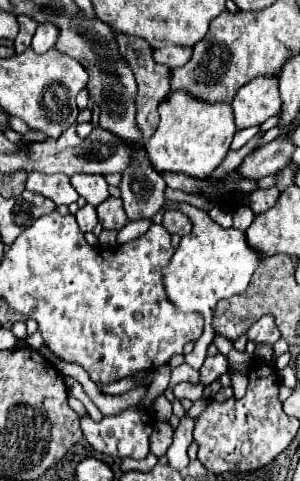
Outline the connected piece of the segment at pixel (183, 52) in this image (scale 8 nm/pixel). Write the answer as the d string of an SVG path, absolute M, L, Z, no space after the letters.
M168 45L168 47L162 47L162 49L154 49L154 59L158 63L164 63L164 65L176 69L176 67L182 67L186 61L190 61L192 51L194 51L192 47Z

